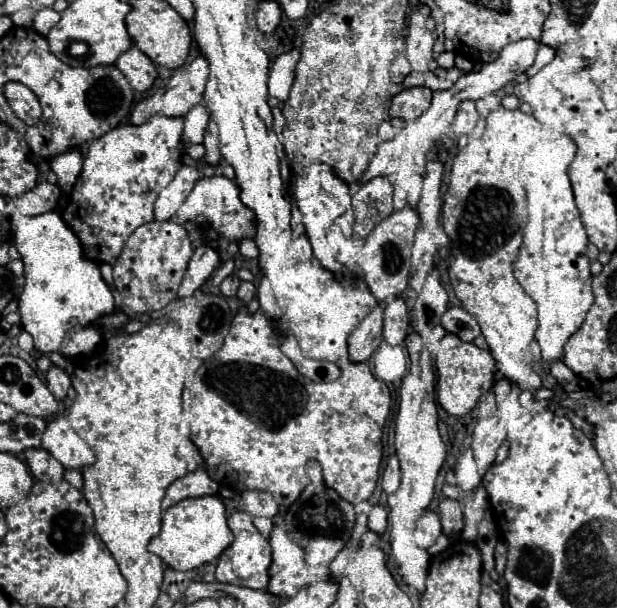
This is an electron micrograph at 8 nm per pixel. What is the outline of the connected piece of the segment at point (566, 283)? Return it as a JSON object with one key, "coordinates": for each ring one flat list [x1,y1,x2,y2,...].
{"coordinates":[[562,137,550,145,538,145,528,153,522,161,520,167,520,181,524,183,524,189,528,193,528,223,524,227,524,241,518,253,518,267,514,263,514,275,522,289,536,301,538,305,538,331,536,331,536,341,542,349,544,361,556,361,562,359,562,347,564,343,572,337,572,333,578,331,582,325,588,309,594,303,594,293,592,293,592,273,590,273,590,259,586,256,587,245,590,244,586,230,578,209,574,205,574,195,570,187,570,179,566,175,568,165,572,163,576,153,576,145,570,137]]}

